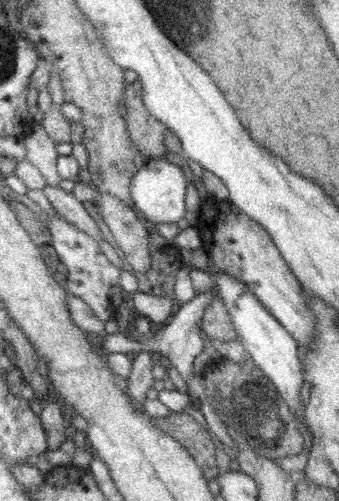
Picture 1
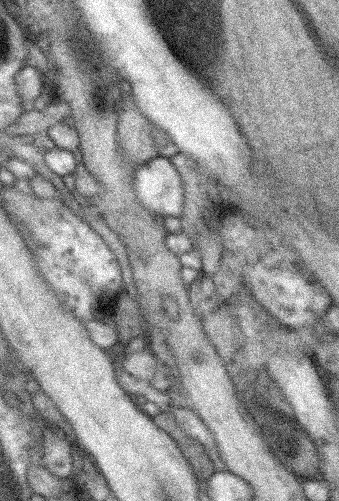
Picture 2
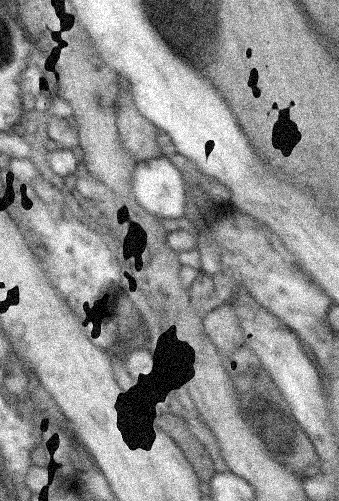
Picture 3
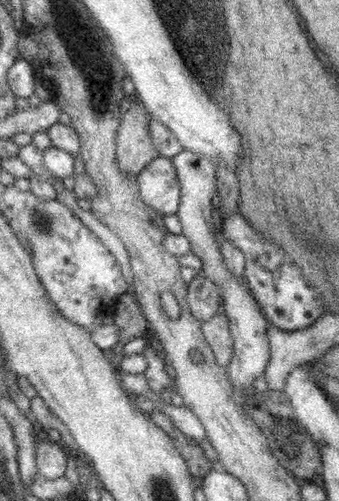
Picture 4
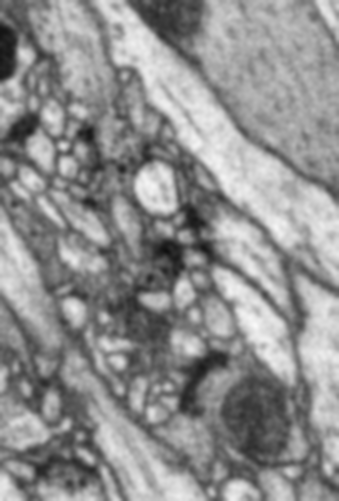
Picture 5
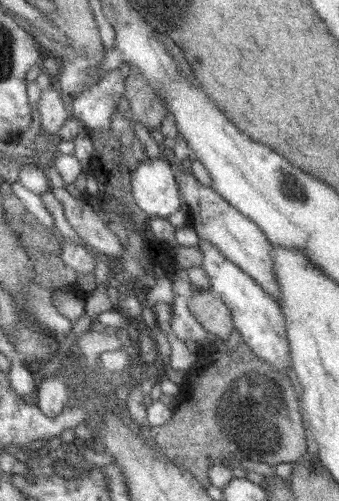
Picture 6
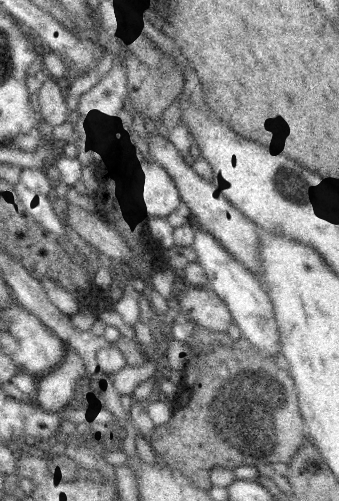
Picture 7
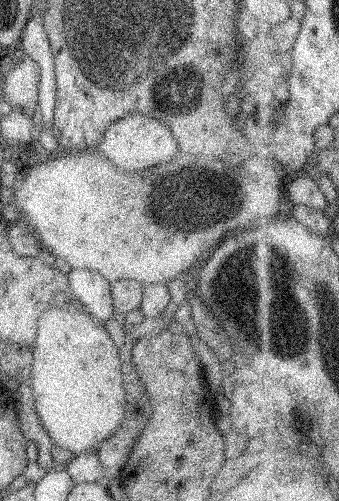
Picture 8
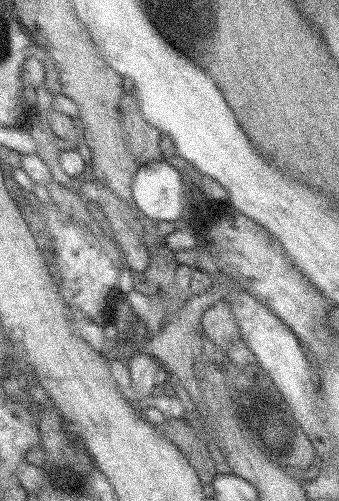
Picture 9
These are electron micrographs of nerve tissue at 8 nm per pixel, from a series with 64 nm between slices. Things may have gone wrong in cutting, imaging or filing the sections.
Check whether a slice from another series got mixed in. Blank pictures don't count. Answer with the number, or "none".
8

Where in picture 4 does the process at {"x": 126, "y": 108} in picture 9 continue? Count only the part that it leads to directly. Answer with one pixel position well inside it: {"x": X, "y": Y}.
{"x": 134, "y": 151}

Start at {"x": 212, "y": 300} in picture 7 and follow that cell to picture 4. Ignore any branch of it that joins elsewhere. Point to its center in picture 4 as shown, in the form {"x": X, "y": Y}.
{"x": 216, "y": 332}

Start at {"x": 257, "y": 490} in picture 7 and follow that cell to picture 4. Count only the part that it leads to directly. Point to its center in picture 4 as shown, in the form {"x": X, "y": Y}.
{"x": 222, "y": 491}

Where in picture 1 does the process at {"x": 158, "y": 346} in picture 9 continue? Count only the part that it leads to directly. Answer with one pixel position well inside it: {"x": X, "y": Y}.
{"x": 180, "y": 341}

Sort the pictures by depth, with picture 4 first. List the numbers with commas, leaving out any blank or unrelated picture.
4, 2, 3, 9, 1, 5, 6, 7

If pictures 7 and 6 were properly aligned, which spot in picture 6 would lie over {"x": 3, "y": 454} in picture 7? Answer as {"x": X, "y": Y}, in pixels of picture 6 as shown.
{"x": 3, "y": 454}

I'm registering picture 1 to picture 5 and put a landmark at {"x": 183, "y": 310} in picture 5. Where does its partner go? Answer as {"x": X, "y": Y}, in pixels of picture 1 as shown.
{"x": 181, "y": 309}

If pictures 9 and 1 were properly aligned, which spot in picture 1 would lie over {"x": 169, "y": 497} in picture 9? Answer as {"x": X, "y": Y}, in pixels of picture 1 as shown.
{"x": 170, "y": 487}

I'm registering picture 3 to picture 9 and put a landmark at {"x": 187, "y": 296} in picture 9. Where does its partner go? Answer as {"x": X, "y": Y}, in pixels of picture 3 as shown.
{"x": 189, "y": 297}

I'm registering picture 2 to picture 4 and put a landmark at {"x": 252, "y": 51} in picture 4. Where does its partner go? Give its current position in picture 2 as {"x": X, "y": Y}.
{"x": 252, "y": 51}

